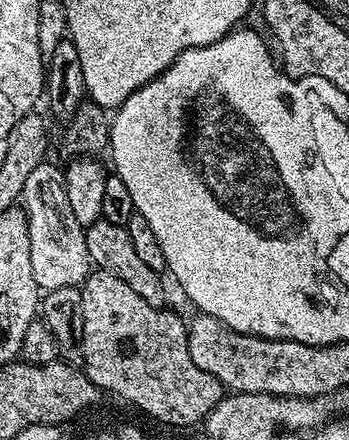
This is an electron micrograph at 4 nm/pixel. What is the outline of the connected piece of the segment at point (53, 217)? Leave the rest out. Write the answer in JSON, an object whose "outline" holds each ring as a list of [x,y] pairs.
{"outline":[[[51,163],[34,167],[26,178],[22,208],[28,216],[30,227],[30,264],[34,271],[34,283],[38,283],[41,291],[79,286],[90,272],[90,262],[86,251],[85,226],[74,219],[74,211],[66,195],[64,169],[57,169]]]}

